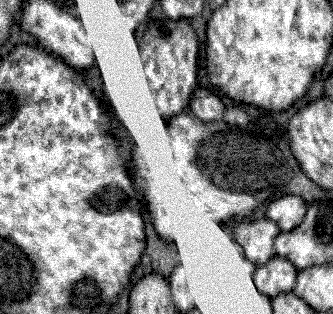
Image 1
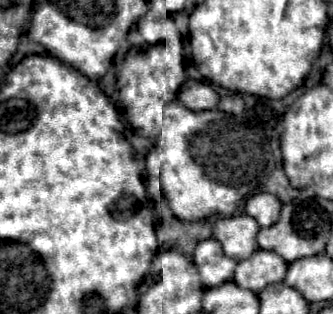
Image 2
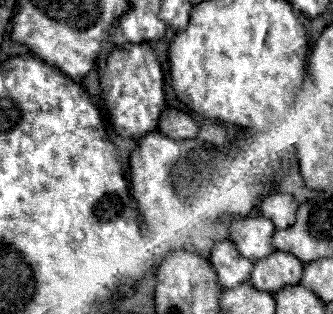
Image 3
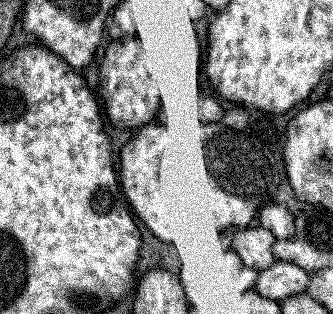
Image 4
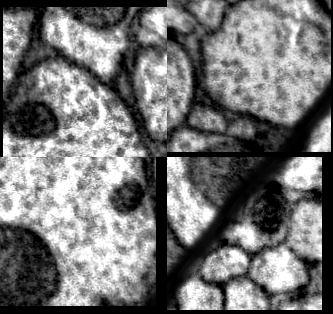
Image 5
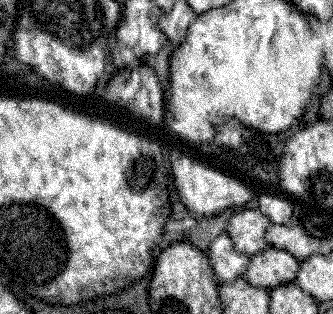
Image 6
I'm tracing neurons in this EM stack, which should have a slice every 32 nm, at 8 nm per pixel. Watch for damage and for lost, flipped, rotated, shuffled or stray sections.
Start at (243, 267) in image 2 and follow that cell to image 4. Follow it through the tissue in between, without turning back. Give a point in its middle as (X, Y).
(285, 278)

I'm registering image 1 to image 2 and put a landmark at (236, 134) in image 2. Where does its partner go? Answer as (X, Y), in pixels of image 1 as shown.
(243, 145)

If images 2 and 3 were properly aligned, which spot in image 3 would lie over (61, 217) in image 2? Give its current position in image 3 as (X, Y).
(44, 217)

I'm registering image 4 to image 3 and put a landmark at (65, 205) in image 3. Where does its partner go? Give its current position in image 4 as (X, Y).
(66, 195)

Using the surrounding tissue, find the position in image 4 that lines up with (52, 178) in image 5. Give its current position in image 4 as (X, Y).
(41, 180)

